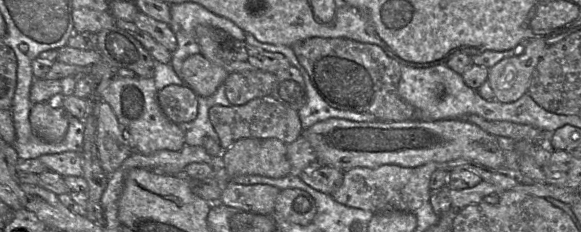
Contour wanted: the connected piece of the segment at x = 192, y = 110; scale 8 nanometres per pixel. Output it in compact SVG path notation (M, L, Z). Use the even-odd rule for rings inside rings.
M167 85L157 94L166 117L176 124L191 122L198 114L197 94L188 86Z

